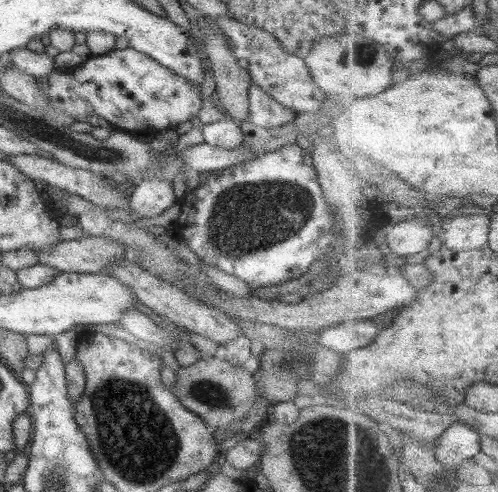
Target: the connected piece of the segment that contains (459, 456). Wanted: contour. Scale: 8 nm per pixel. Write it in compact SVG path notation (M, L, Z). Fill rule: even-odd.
M464 422L452 423L435 443L435 455L444 466L463 468L464 463L482 452L482 436Z

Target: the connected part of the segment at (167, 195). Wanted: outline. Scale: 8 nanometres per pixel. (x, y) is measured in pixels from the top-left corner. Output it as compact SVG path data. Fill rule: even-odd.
M152 178L144 180L135 186L130 196L131 210L139 216L139 219L158 217L168 208L179 201L176 197L173 184L168 180Z

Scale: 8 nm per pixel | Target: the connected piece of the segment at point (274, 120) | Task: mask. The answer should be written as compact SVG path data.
M257 84L249 88L250 117L248 121L264 128L276 128L290 121L301 121L302 117L291 108L276 102Z

